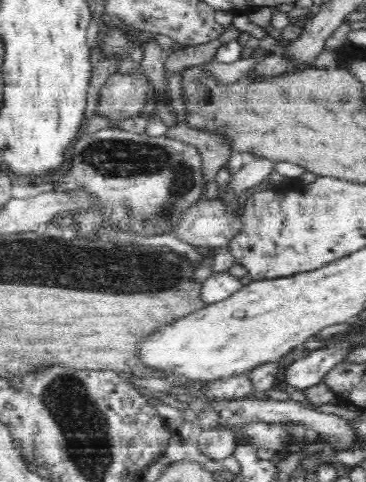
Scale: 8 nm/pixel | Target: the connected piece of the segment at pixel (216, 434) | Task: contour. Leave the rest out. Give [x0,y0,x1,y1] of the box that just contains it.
[197,427,239,462]

